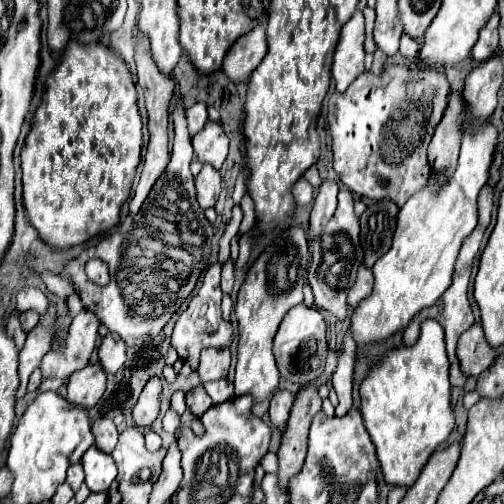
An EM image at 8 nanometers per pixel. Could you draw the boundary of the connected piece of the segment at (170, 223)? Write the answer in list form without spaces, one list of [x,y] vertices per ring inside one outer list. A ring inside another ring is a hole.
[[[177,97],[175,103],[173,125],[175,139],[171,161],[151,189],[151,195],[145,199],[141,213],[129,215],[113,235],[105,237],[95,247],[81,251],[81,255],[67,263],[65,271],[61,273],[73,281],[73,287],[79,293],[85,309],[93,311],[109,331],[119,333],[129,347],[141,345],[145,337],[157,335],[167,325],[171,315],[193,291],[211,253],[213,227],[195,199],[193,175],[189,169],[193,147],[181,97]],[[179,231],[189,231],[189,245],[181,241]],[[93,257],[103,259],[109,265],[111,281],[105,287],[95,285],[85,275],[85,263]]]

